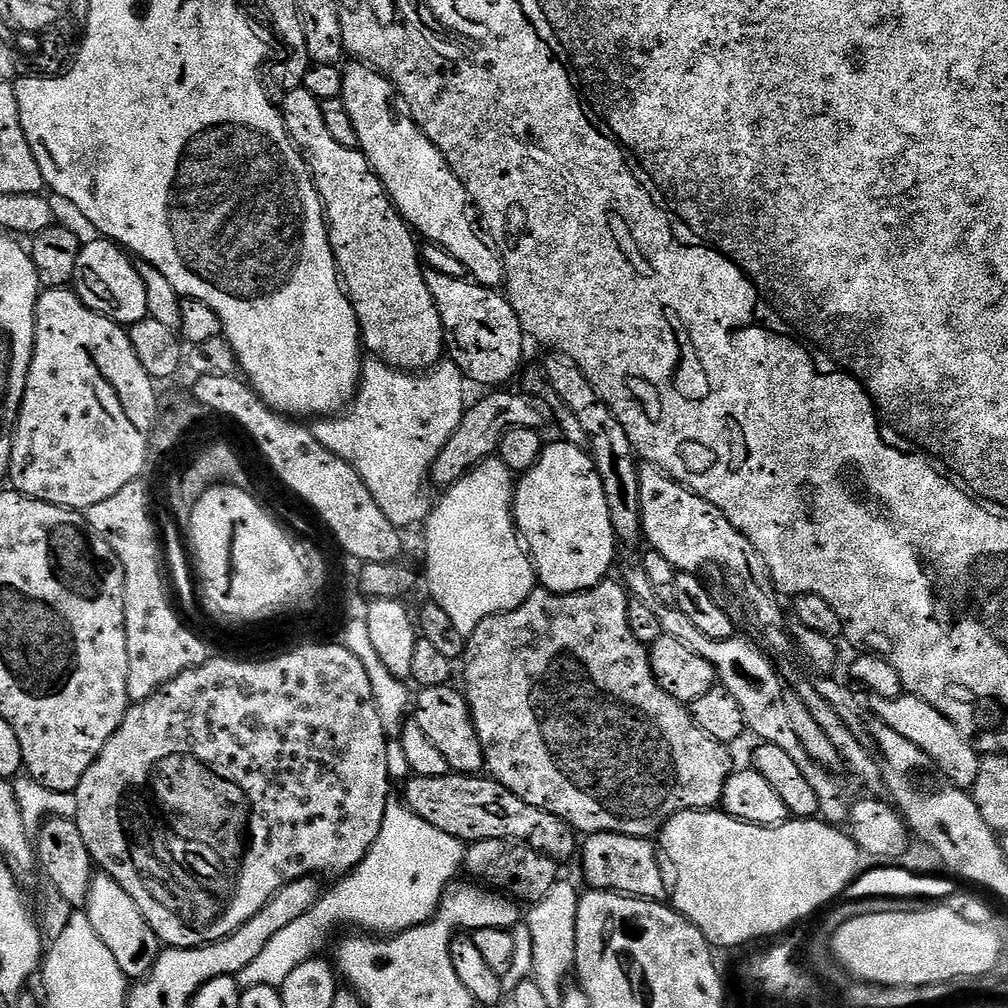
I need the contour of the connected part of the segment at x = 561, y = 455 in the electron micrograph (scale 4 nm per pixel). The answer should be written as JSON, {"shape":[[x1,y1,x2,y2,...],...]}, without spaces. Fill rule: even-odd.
{"shape":[[562,438,557,439,557,444,545,443,544,448,540,451,540,461,515,481,512,493,512,519,516,521,516,531,528,555,532,557,532,566,536,570,537,581,543,587,549,588,551,592,581,592,596,584,601,584,611,573,608,571,611,570,612,563,616,560,616,547,618,547,616,531,610,522,610,506,606,506,606,490,602,486,602,478,598,474,596,463,585,449,567,444]]}

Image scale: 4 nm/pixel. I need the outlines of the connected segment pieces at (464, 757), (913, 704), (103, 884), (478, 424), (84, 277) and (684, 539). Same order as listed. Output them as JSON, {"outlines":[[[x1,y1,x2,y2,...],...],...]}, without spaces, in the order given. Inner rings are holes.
{"outlines":[[[443,684,420,688,414,696,414,721,428,738,430,743,446,758,449,769,456,774,480,774,485,771,484,747,480,745,478,734,474,730,472,715,468,709,468,700,463,691]],[[905,694,898,698,869,695,866,703,871,712,878,714,878,718,882,718,882,722,886,722,890,730,894,730,894,734,902,734,902,738,914,742,914,746,918,746,922,754,928,755,934,766,938,766,938,770,942,770,942,774,946,774,946,778,954,782,954,786,971,790,974,782,978,782,981,753,976,751,967,736,960,733,958,726,954,726,954,722,950,722,946,714,934,710,930,702]],[[96,874,92,878,86,911,90,926,94,926,98,938,106,942,110,954,114,954,114,962,118,962,124,975,132,982,143,980,160,957,162,945,154,930,150,930,150,922,142,918,142,910,138,910,134,898,130,898,130,894,126,894,126,890,122,890,114,878]],[[492,390,481,398,477,404,469,403,464,410,464,417,458,426,458,430,454,430,454,434,450,434,450,442,446,442,446,446,442,446,442,450,438,454,438,458,432,464,430,473,431,483,436,483,440,490,447,490,452,485,457,484,459,480,464,479,469,472,478,464,484,463,499,449,502,438,510,428,534,428,537,430,543,429,543,424,546,416,543,411,529,397,521,394,519,391,508,392,510,390]],[[95,238,81,247,78,254,74,291,90,310,110,318,115,324,131,326,149,319,146,286,138,274,133,257,107,238]],[[645,463,640,469,638,498,642,500,640,531,648,539,647,547,662,554,670,566,680,572,699,573,700,564,717,564,728,575,728,584,744,603,748,616,764,628,764,640,776,652,793,647,794,641,787,627,783,628,784,612,780,609,781,597,772,583,766,562,754,550,739,530,714,506,711,499,685,488,677,480,661,472,655,464]]]}

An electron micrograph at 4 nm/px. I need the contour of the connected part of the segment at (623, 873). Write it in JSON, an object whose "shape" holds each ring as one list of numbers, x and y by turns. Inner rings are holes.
{"shape":[[593,832,585,840,588,841,585,844,583,841,578,852,578,864,584,867,584,880,589,889,618,892,622,896,657,902,669,895,669,885,664,885,664,872,660,869,662,860,658,855,657,845,651,839,613,832]]}

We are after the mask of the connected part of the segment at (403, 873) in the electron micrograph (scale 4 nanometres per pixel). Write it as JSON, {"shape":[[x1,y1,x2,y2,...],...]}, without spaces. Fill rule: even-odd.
{"shape":[[389,802,386,806,386,814,382,818,382,830,378,830,378,838,374,846,366,854,366,858,357,868,349,872,347,876,341,876,335,881,332,889,325,891,314,906,302,918,290,922,266,942,266,946,258,953,258,958,251,959,246,970,242,970,238,977,241,989,253,988,254,986,270,986,279,988,290,978,290,974,299,964,307,960,319,957,328,940,328,935,339,924,345,924,348,930,363,930,368,934,395,934,405,932,414,926,426,923,436,914,440,906,440,899,444,897,444,889,457,879,456,871,461,871,464,863,465,845,458,838,450,838,442,830,434,830,430,822,418,818,408,809,403,802]]}

